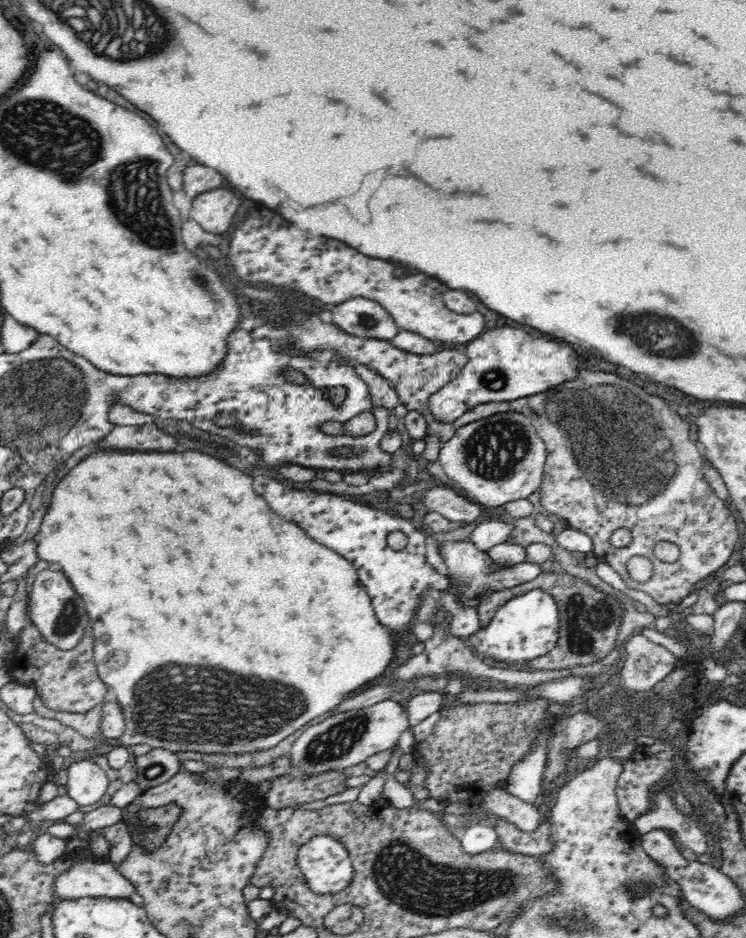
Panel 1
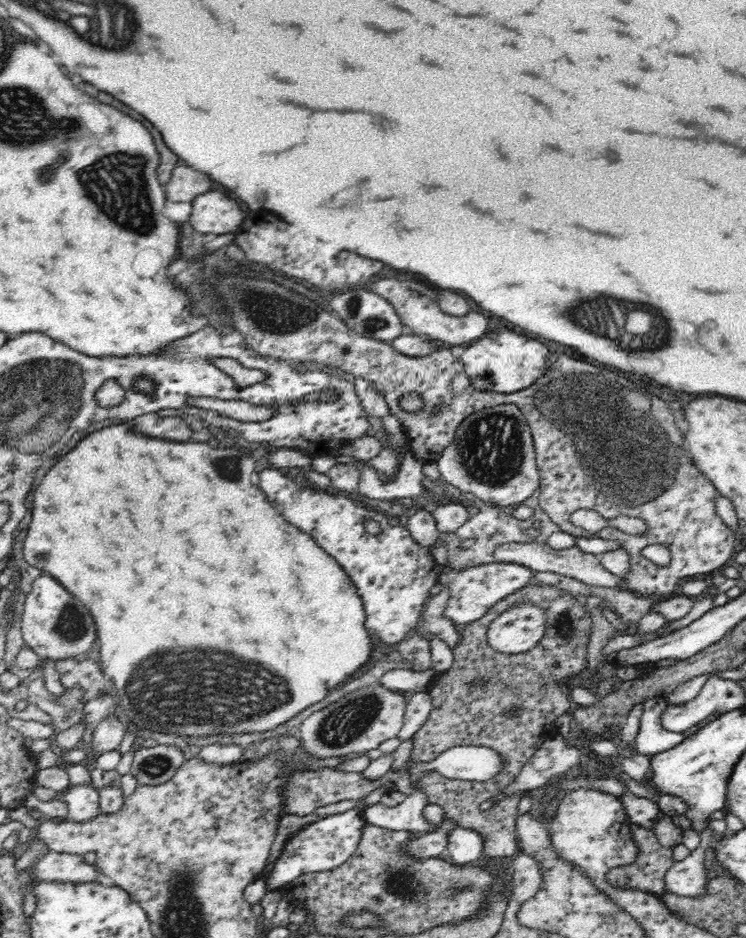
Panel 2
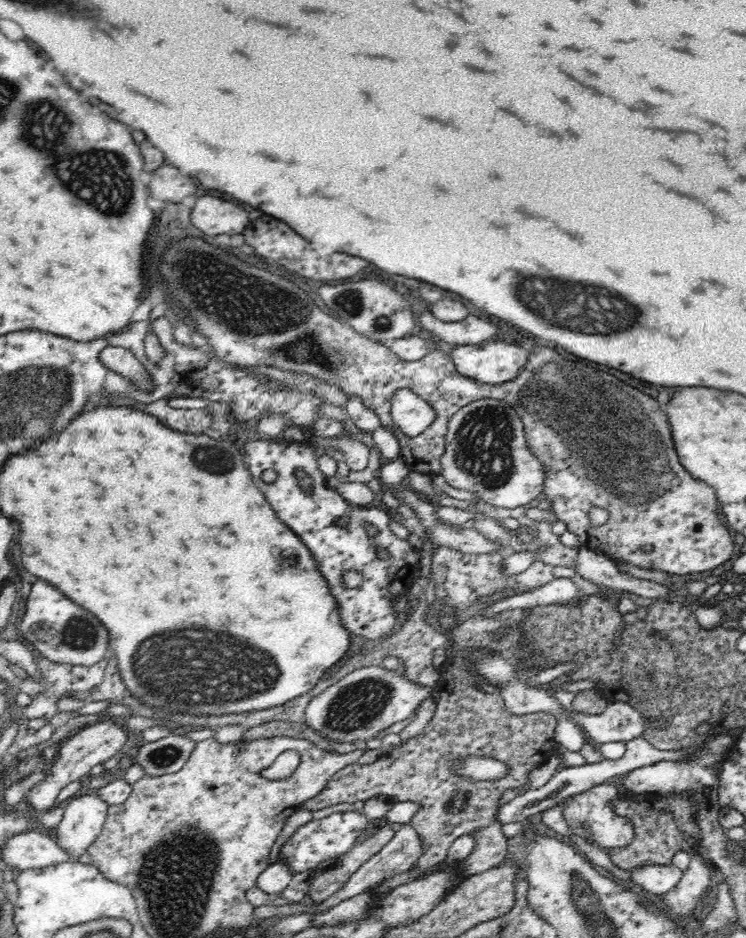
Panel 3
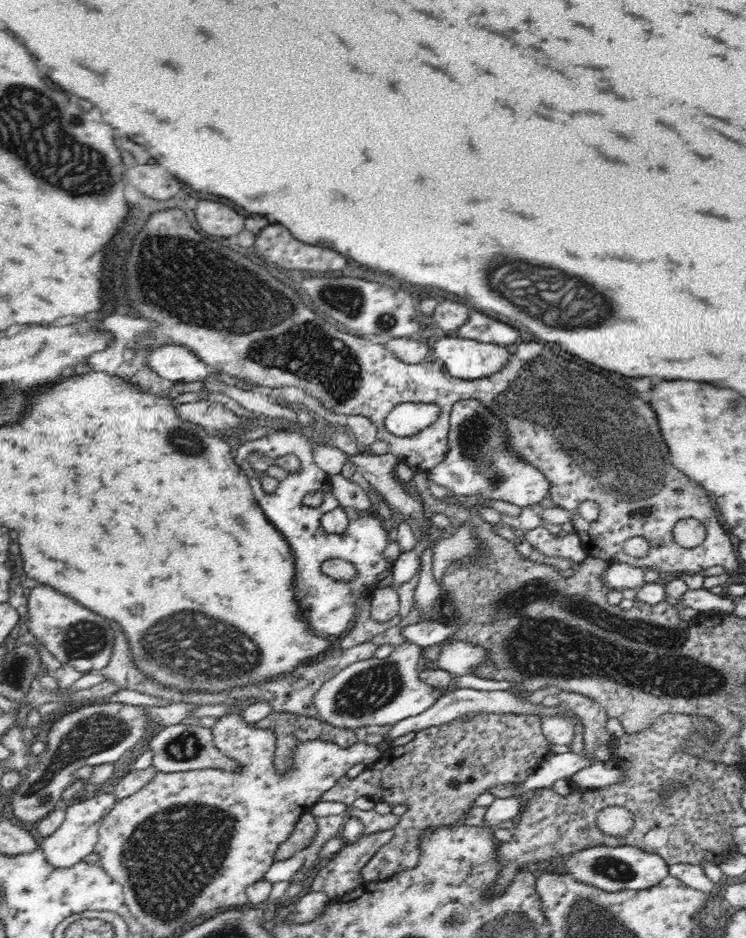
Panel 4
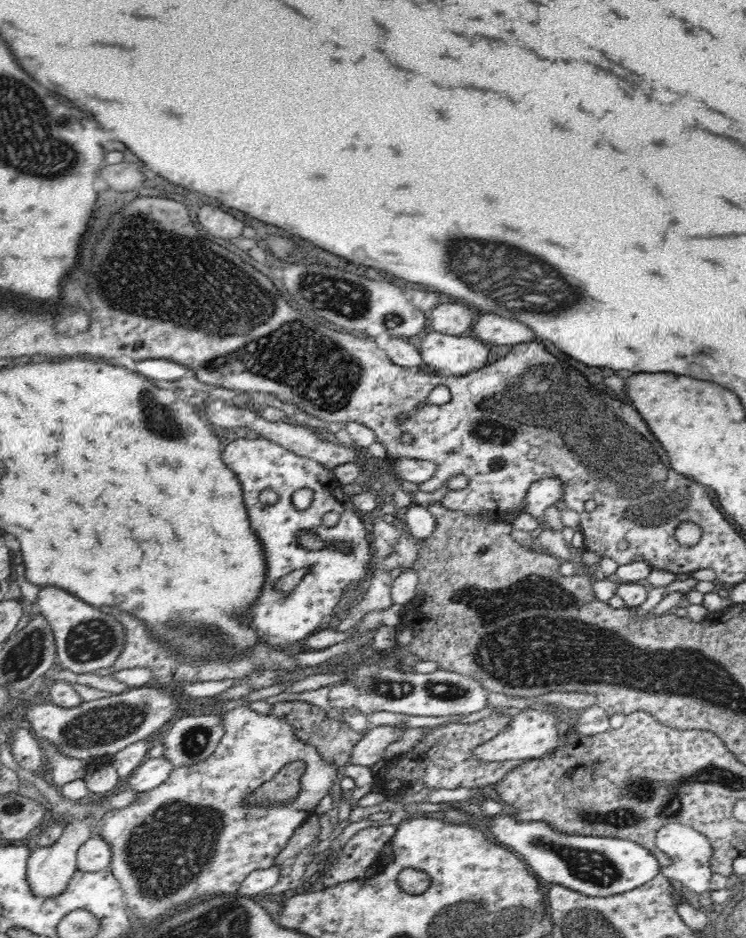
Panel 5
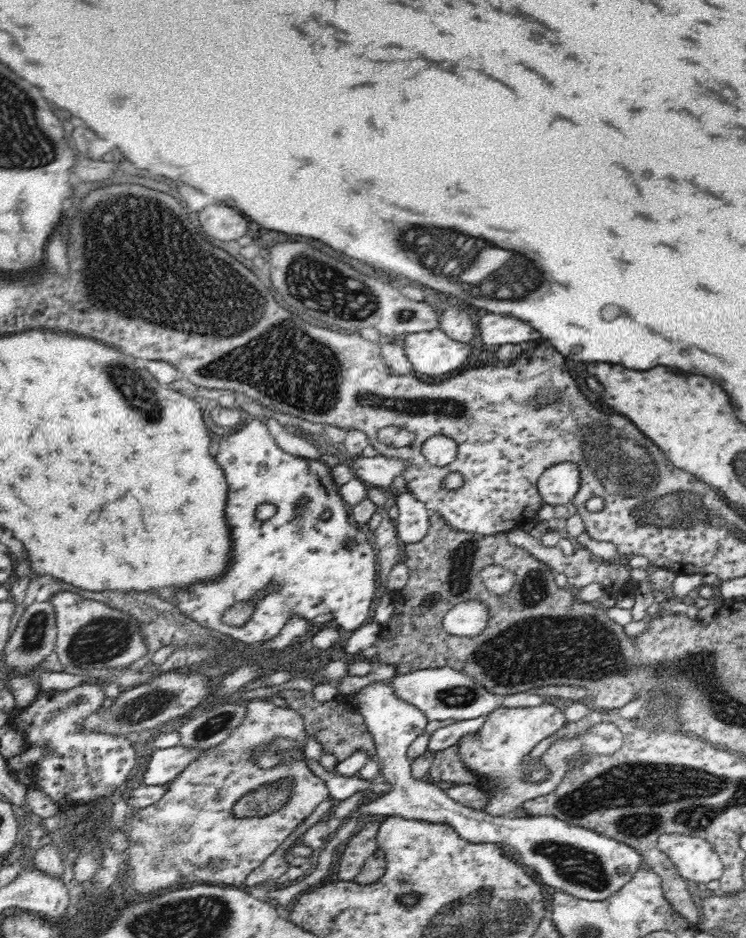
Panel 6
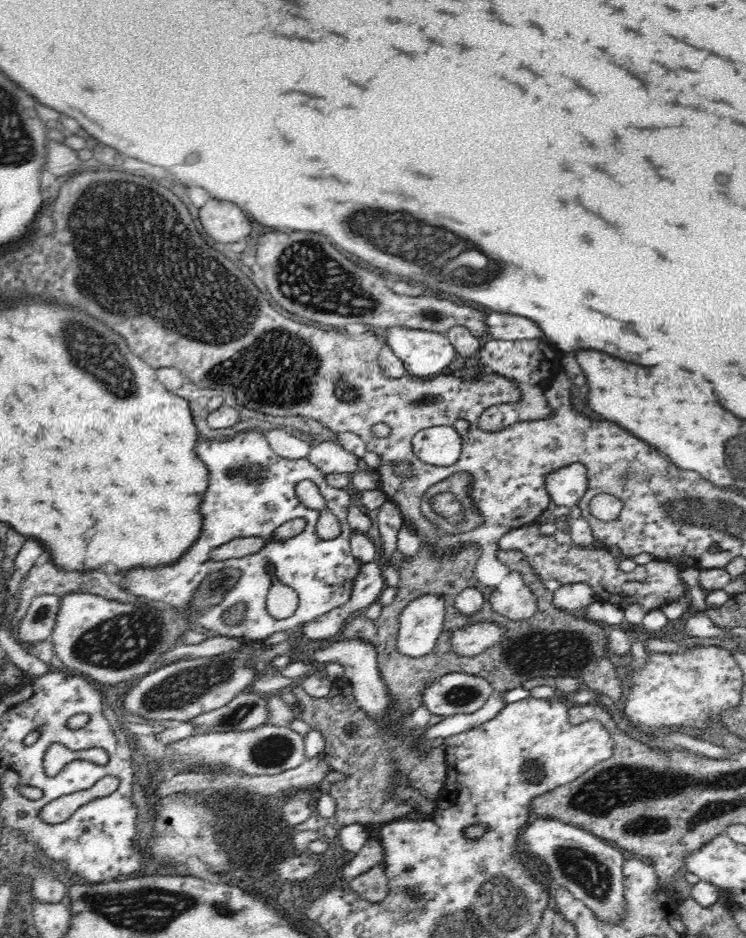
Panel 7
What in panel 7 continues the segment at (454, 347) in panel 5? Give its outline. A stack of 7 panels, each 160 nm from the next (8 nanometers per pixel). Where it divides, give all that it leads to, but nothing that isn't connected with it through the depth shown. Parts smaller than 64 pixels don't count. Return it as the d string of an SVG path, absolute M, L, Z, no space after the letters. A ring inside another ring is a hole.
M390 326L386 331L385 342L402 360L409 376L433 377L457 361L456 351L446 334L405 326Z

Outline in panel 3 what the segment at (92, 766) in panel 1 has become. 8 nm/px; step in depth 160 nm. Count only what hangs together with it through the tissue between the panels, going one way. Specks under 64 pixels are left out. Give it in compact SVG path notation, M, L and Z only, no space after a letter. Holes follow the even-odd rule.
M80 794L78 798L63 804L64 814L59 825L52 830L54 842L60 850L66 853L67 858L71 861L78 861L82 854L86 853L88 847L99 837L102 827L104 826L109 804L104 802L97 794Z

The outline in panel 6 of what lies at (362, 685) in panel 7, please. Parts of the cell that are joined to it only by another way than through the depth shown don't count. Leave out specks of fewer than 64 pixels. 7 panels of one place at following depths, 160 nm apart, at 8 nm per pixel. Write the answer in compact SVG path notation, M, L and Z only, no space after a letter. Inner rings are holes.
M374 680L364 688L360 688L360 691L355 693L355 700L358 705L358 712L364 718L364 723L372 734L375 752L382 758L379 761L381 774L384 776L382 781L389 784L389 789L381 794L380 798L361 806L360 814L366 816L371 814L372 816L374 814L387 817L400 816L405 819L423 820L429 823L449 824L452 828L455 828L460 837L474 844L510 844L512 848L518 850L521 861L532 866L540 874L542 882L558 891L570 893L572 896L587 900L590 903L606 901L609 896L618 892L628 883L638 871L638 868L643 866L641 857L633 848L601 833L592 832L590 829L578 825L568 824L566 821L550 815L530 817L524 814L513 816L486 814L482 810L479 811L452 800L440 787L433 785L428 780L412 777L410 771L411 759L407 756L407 750L410 743L414 742L414 738L425 732L426 724L429 721L424 712L398 698L390 681L386 680Z

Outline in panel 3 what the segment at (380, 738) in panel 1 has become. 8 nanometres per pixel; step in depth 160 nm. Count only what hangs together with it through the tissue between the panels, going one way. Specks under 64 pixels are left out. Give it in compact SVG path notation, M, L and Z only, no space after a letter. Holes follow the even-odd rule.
M362 666L346 676L342 676L336 684L312 696L305 711L305 721L310 729L318 731L322 736L338 742L364 741L386 730L388 726L406 720L418 712L423 700L431 697L432 686L414 683L405 675L403 667L397 670L378 666Z

